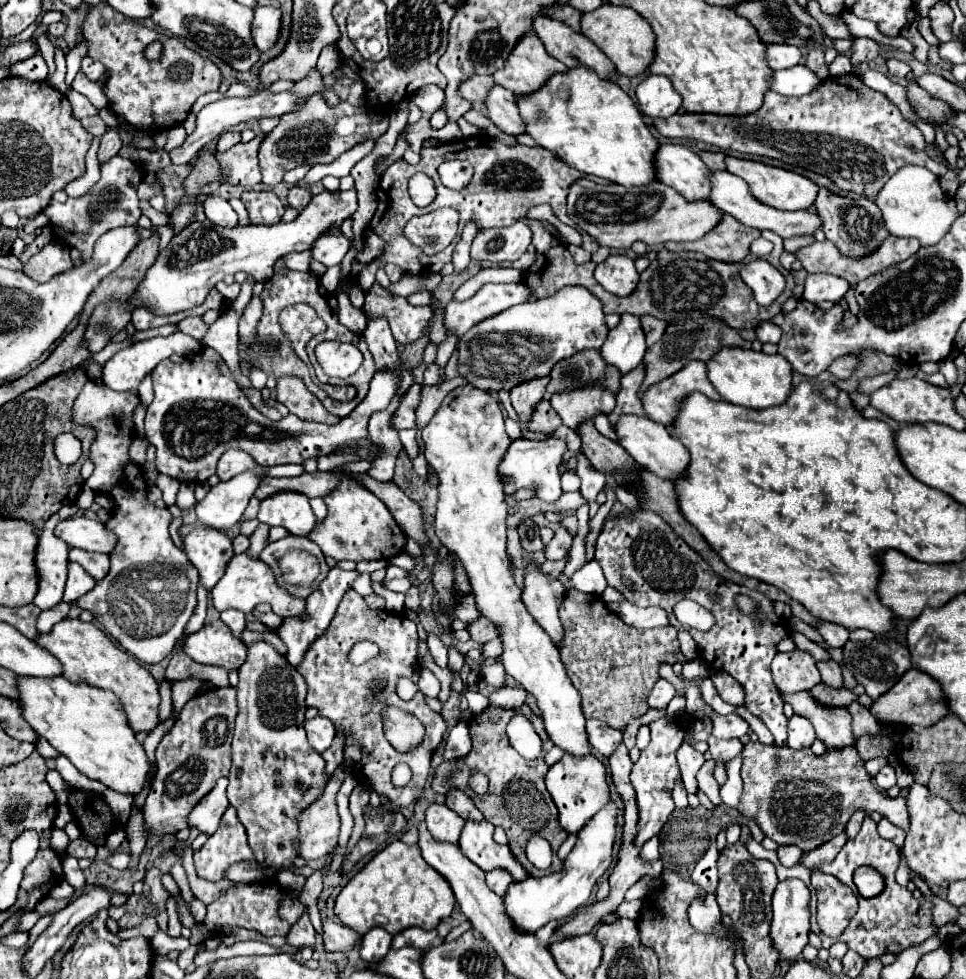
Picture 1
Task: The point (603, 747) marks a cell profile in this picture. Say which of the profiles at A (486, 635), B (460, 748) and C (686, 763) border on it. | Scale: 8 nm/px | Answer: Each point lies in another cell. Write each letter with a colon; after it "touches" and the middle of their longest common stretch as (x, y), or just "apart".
A: apart
B: apart
C: apart

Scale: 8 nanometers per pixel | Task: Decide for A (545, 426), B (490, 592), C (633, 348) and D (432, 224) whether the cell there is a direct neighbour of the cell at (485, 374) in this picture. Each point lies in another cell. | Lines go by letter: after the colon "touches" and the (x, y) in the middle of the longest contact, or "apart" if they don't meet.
A: apart
B: touches (478, 389)
C: touches (604, 340)
D: apart

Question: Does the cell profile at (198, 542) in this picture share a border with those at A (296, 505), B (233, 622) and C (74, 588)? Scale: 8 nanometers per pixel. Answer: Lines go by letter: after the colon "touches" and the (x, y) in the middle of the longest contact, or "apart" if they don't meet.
A: apart
B: apart
C: apart

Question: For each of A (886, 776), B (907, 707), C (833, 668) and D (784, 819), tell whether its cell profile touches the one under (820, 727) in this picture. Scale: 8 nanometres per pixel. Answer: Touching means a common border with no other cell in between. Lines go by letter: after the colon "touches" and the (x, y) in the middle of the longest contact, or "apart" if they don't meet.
A: apart
B: apart
C: apart
D: touches (840, 749)

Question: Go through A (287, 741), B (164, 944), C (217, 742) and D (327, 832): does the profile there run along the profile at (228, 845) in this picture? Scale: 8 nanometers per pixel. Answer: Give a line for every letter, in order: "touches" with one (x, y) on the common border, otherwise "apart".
A: touches (244, 829)
B: apart
C: apart
D: apart

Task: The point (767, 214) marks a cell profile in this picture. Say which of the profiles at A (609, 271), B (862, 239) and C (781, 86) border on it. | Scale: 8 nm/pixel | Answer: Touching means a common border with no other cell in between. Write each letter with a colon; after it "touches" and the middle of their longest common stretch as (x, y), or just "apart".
A: apart
B: touches (820, 217)
C: apart

